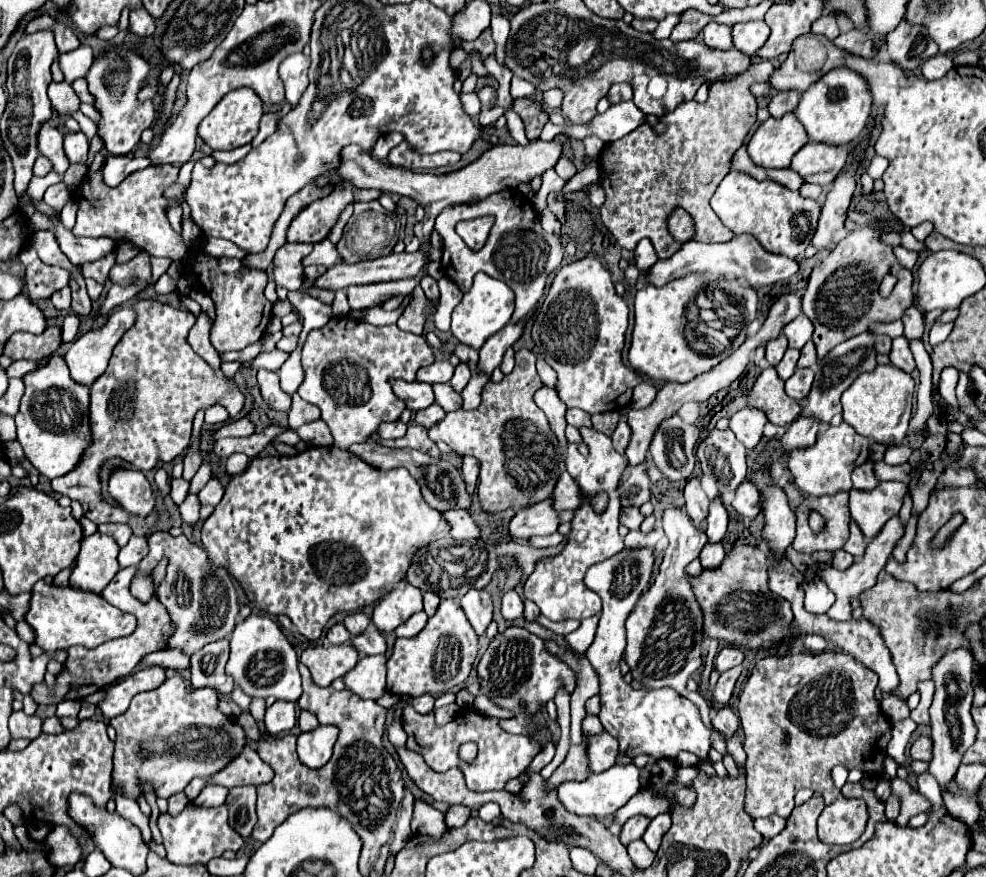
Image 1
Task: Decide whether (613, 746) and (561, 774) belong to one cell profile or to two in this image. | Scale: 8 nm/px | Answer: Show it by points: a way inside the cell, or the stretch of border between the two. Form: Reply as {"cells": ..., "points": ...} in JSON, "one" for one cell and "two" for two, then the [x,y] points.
{"cells":"two","points":[[586,739],[589,742],[588,758],[590,759],[590,768],[592,774]]}

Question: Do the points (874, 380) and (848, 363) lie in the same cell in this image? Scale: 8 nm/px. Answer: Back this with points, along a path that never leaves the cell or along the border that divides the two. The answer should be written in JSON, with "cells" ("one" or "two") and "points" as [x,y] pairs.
{"cells":"two","points":[[842,413],[841,397],[843,396],[843,393],[859,378],[859,375],[872,371],[878,365]]}

